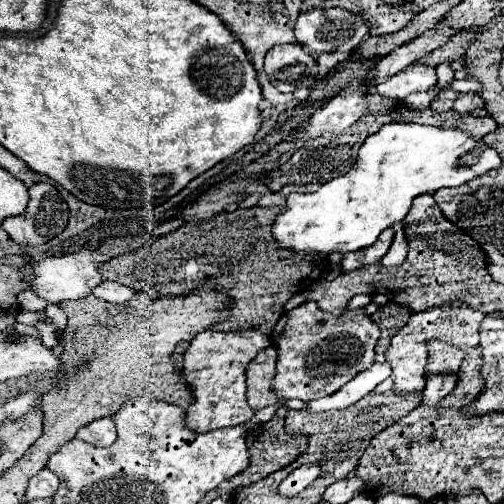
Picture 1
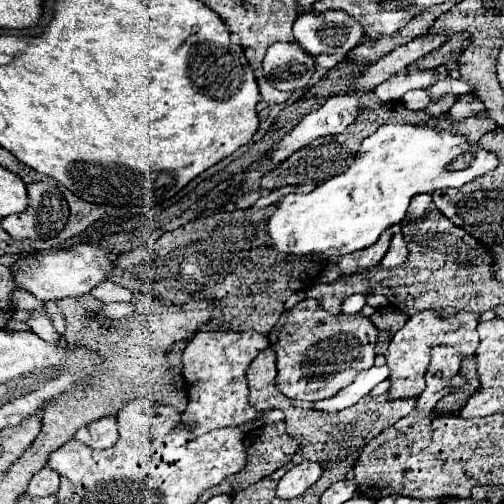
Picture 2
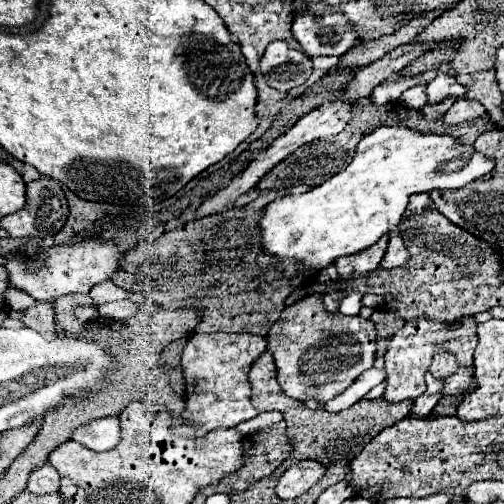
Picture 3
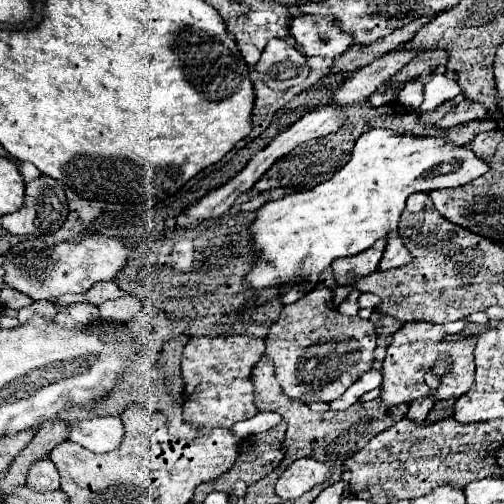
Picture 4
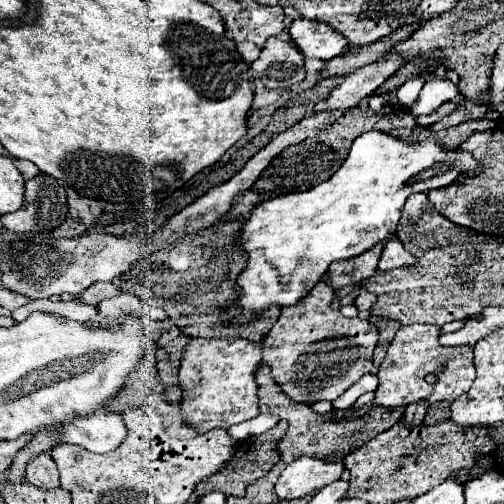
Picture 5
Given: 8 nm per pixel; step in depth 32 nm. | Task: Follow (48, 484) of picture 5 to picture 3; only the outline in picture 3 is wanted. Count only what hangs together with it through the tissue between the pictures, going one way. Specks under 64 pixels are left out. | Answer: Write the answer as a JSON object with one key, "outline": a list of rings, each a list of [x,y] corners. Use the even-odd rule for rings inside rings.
{"outline":[[[44,462],[36,470],[32,470],[32,474],[28,478],[28,490],[30,492],[50,494],[50,492],[56,492],[58,488],[60,488],[60,476],[52,464]]]}

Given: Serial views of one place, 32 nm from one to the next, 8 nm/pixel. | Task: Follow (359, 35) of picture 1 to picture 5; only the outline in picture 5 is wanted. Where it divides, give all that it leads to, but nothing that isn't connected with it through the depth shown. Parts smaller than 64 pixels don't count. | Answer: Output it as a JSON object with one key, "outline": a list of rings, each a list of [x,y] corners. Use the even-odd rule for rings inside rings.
{"outline":[[[298,18],[288,28],[292,46],[306,58],[320,58],[330,60],[344,52],[344,38],[338,32],[326,28],[326,24],[316,24],[314,20]]]}

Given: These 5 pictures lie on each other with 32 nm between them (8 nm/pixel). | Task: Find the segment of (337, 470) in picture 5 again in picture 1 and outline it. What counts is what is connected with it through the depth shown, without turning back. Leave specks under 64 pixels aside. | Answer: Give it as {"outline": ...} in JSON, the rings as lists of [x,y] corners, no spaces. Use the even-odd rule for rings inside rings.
{"outline":[[[302,464],[300,468],[292,470],[278,486],[278,494],[284,498],[292,498],[308,488],[320,476],[320,466],[316,464]]]}

